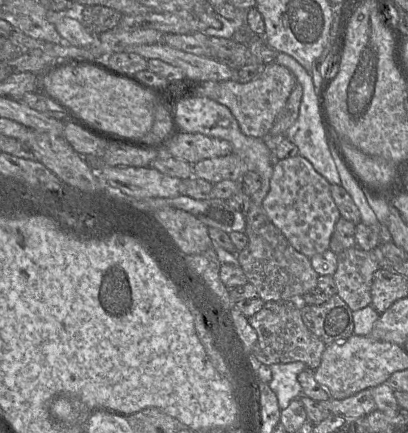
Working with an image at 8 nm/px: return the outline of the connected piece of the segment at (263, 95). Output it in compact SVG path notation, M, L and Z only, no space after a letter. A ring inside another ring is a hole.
M272 62L266 64L260 74L248 83L241 83L235 79L219 82L219 95L216 101L229 108L245 135L264 138L284 108L296 82L294 74L289 69Z

